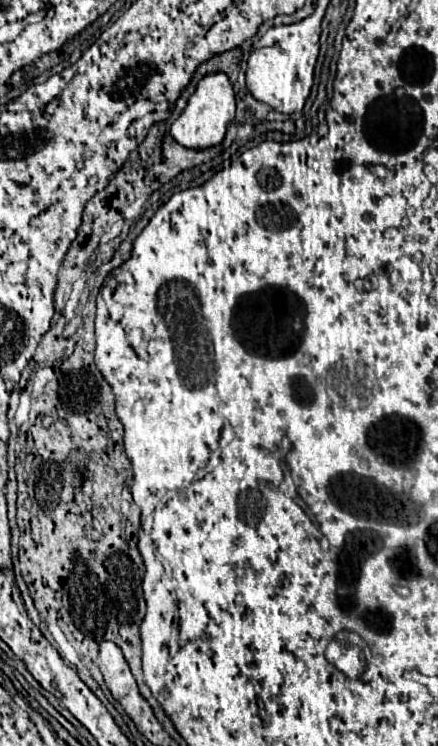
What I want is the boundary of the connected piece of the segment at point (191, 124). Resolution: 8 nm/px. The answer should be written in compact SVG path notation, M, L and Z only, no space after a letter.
M208 73L198 81L196 91L190 95L182 115L172 123L170 133L184 147L204 149L204 147L218 145L226 135L228 123L234 119L234 111L236 111L234 89L226 73Z

